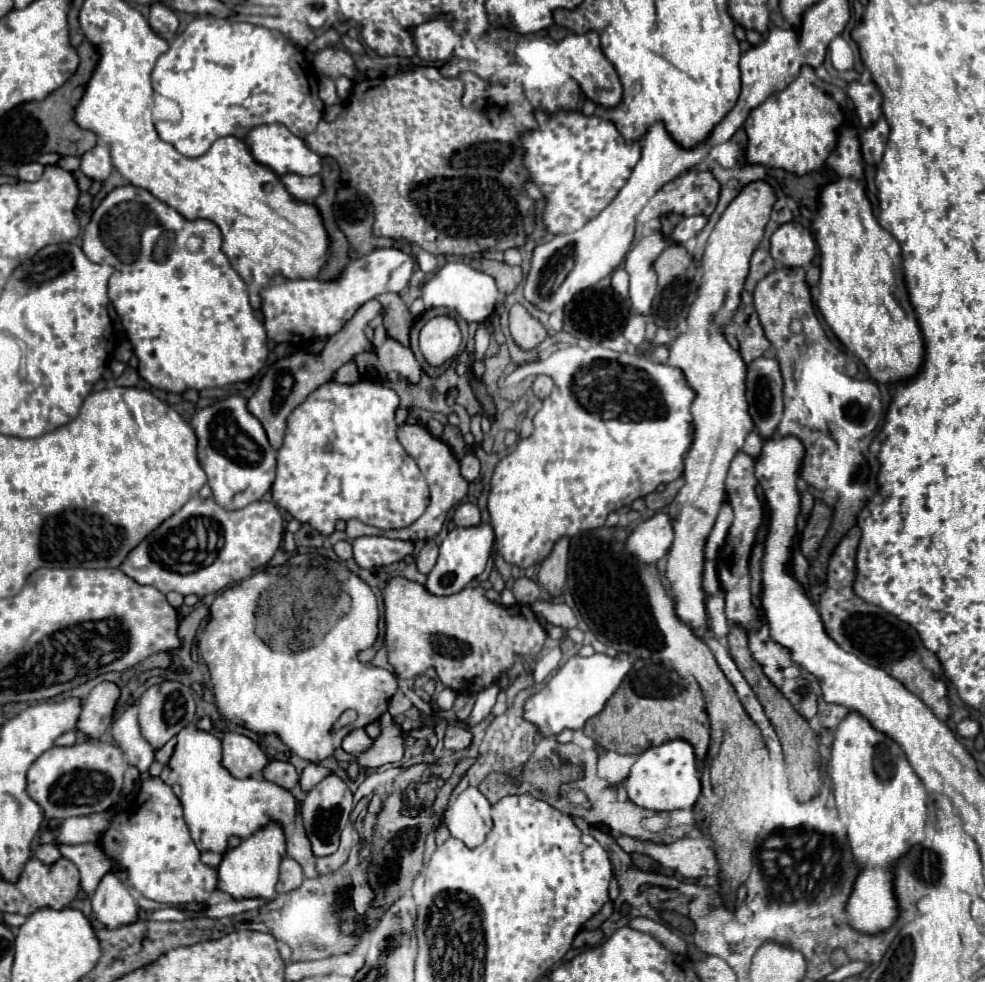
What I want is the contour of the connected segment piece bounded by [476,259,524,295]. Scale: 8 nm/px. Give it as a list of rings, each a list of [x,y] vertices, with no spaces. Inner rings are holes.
[[[480,259],[476,261],[476,267],[480,271],[484,271],[486,275],[492,275],[498,289],[502,293],[514,293],[516,287],[522,283],[524,275],[522,275],[522,267],[510,267],[506,263],[500,263],[500,261],[488,261],[488,259]]]

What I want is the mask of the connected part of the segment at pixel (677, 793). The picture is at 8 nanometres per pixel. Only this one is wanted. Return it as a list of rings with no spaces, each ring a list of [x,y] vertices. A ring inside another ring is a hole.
[[[676,739],[658,747],[650,747],[648,751],[640,753],[638,761],[632,765],[630,775],[622,785],[628,793],[628,799],[638,807],[650,811],[692,809],[700,795],[700,771],[696,767],[692,745],[688,741]]]

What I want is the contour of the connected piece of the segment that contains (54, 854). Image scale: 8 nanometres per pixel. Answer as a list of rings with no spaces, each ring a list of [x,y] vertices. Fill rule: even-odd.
[[[48,843],[48,845],[38,845],[36,847],[36,851],[34,851],[34,857],[38,857],[40,861],[44,861],[44,863],[54,863],[58,857],[60,857],[60,851],[56,849],[56,845],[54,843]]]

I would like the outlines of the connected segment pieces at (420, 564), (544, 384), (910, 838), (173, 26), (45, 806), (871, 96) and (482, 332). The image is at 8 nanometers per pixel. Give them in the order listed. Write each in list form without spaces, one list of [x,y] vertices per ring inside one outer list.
[[[426,541],[426,545],[422,547],[422,551],[420,551],[418,557],[416,557],[416,567],[418,567],[422,573],[428,573],[428,571],[434,567],[436,557],[438,557],[438,545]]]
[[[538,375],[538,377],[534,379],[532,391],[536,393],[536,397],[538,397],[538,399],[548,397],[548,395],[552,393],[552,389],[554,389],[554,383],[552,383],[552,379],[550,379],[550,377],[546,377],[546,375]]]
[[[850,711],[838,725],[836,737],[832,743],[832,781],[834,781],[834,797],[842,823],[848,829],[848,841],[852,853],[856,855],[856,863],[862,867],[854,891],[846,905],[846,915],[852,925],[862,933],[880,933],[886,931],[898,917],[896,899],[892,893],[892,865],[916,843],[924,839],[924,825],[928,819],[928,791],[912,771],[902,747],[892,741],[888,735],[876,731],[870,721],[866,721],[858,711]]]
[[[152,3],[150,5],[150,17],[148,17],[148,21],[150,21],[152,29],[160,37],[164,37],[166,41],[170,41],[174,37],[176,29],[178,29],[178,17],[176,17],[176,13],[170,7],[166,7],[164,3]]]
[[[86,741],[72,747],[52,747],[42,753],[28,771],[28,795],[42,807],[44,819],[68,819],[74,815],[90,815],[108,811],[116,803],[128,759],[120,747],[104,741]]]
[[[852,81],[846,89],[846,95],[862,127],[870,127],[874,121],[882,117],[882,95],[874,83],[862,85],[858,81]]]
[[[480,322],[475,334],[475,351],[478,359],[483,359],[489,345],[489,330],[484,322]]]

